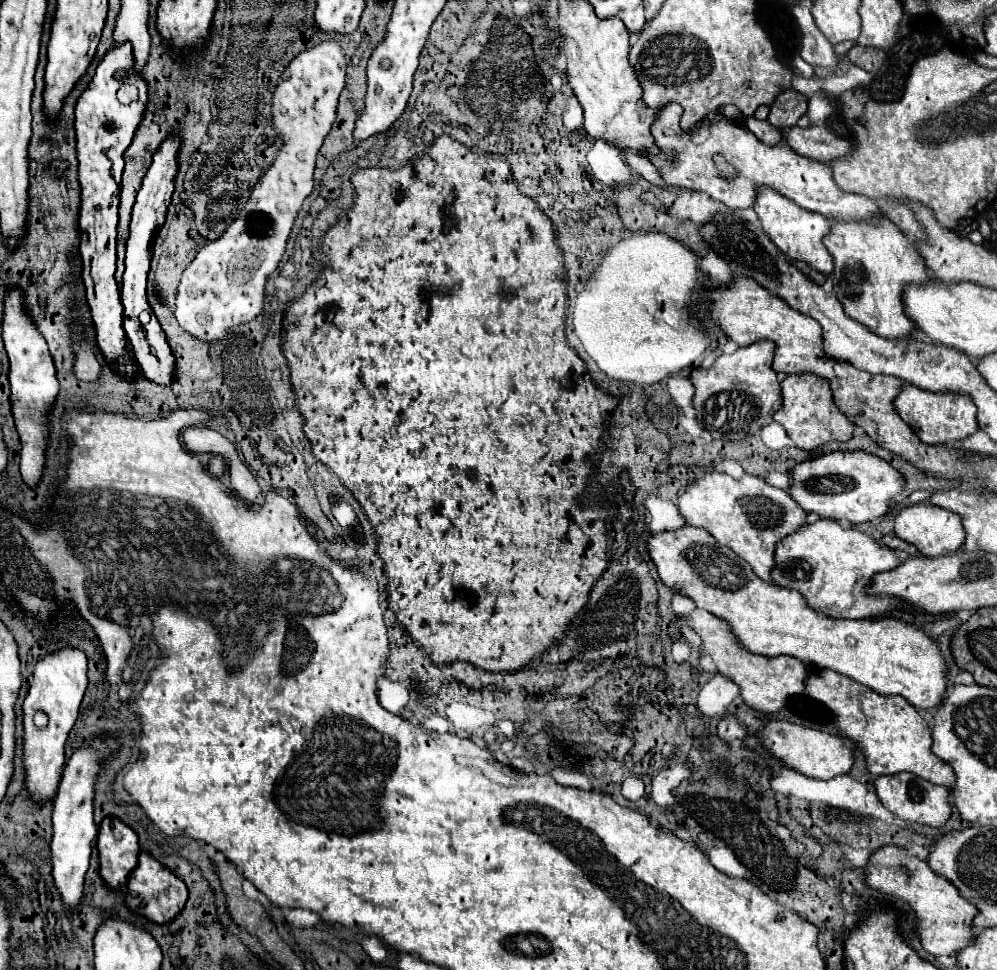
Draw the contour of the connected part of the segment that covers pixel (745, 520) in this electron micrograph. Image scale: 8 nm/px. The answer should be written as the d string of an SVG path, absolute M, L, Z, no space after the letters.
M718 471L704 473L704 477L692 481L678 497L678 507L688 525L708 529L718 543L730 547L736 555L750 563L754 573L766 583L772 583L770 573L774 569L776 543L806 525L808 517L808 513L784 489L772 487L754 475L732 479Z

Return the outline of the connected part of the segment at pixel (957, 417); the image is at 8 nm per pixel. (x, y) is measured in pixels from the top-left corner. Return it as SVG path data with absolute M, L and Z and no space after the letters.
M904 385L900 395L894 401L894 407L898 415L914 429L914 433L930 445L942 445L942 443L956 443L972 433L978 431L976 421L976 405L970 395L964 393L932 393L926 389L920 389L916 385Z

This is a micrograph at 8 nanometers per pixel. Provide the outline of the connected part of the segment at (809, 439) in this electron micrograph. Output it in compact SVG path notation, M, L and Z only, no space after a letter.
M802 373L802 375L788 375L782 381L782 395L784 403L782 409L776 413L774 421L780 423L788 437L794 441L796 447L812 451L828 441L848 441L854 435L854 421L850 421L834 403L834 395L830 389L830 383L824 377L818 377L814 373Z

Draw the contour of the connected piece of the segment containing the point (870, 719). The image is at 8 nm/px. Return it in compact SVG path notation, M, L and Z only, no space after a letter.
M822 669L820 673L808 677L806 695L832 709L842 733L864 749L872 777L908 771L922 779L928 779L930 783L954 789L956 777L952 767L932 753L932 731L928 733L926 721L904 697L878 695L870 687L828 669Z

